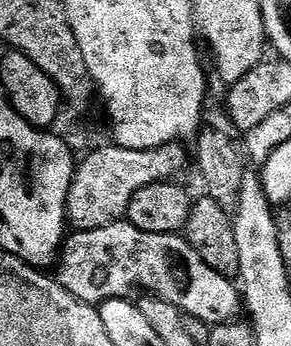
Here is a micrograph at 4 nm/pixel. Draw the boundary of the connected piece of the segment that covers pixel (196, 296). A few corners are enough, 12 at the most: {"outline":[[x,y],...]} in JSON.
{"outline":[[73,230],[58,282],[83,303],[131,291],[228,325],[242,291],[180,235]]}

